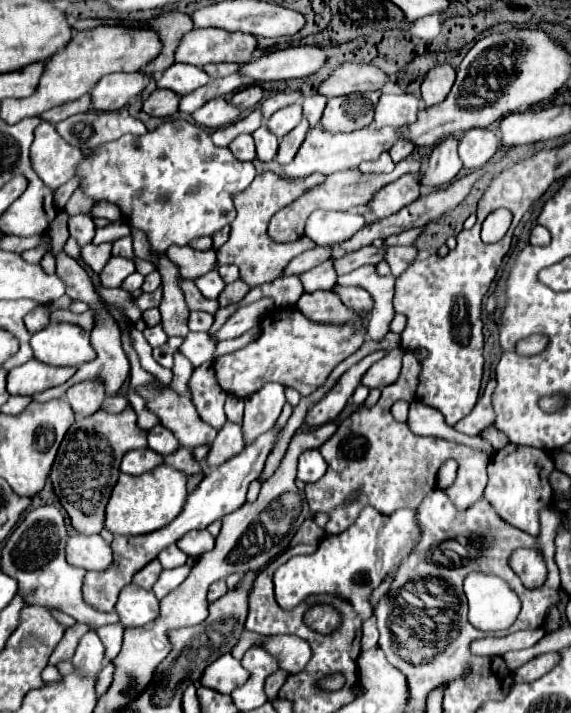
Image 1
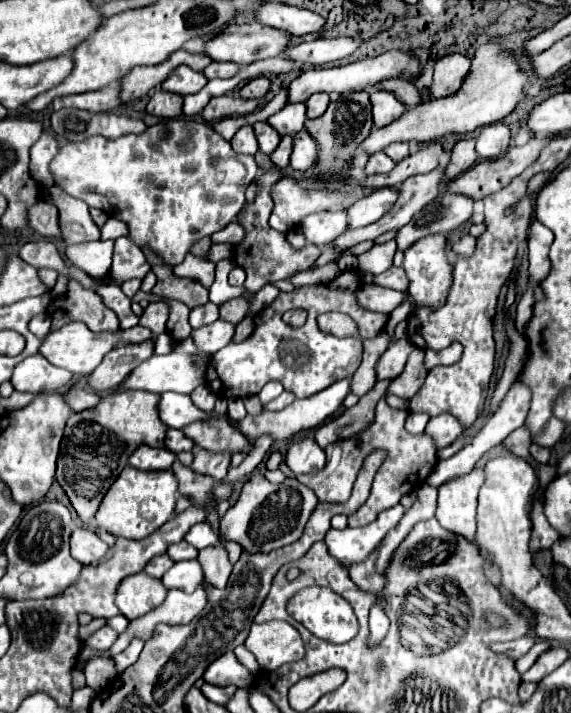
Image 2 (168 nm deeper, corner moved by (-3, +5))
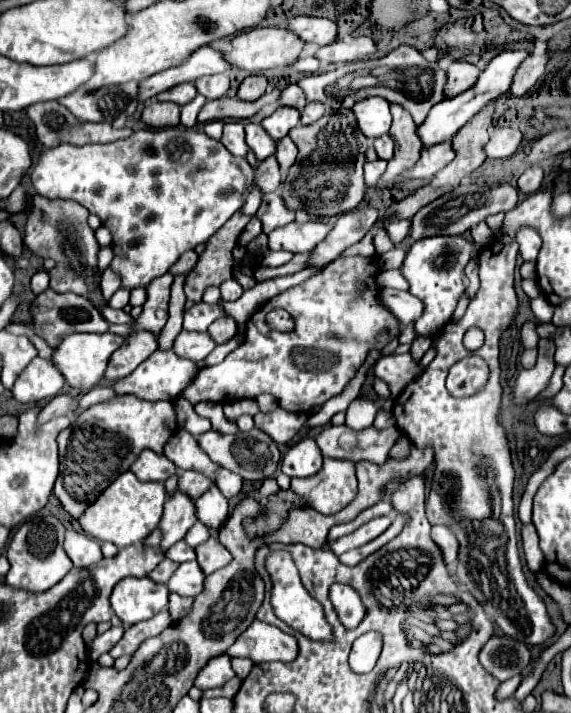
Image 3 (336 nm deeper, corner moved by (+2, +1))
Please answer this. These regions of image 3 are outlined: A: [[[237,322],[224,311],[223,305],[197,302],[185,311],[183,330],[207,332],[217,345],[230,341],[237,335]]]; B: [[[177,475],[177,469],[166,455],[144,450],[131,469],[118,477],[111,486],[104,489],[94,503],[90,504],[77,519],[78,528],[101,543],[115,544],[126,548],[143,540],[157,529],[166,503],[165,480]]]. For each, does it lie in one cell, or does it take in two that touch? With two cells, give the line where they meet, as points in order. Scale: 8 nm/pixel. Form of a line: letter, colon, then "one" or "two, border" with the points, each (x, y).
A: two, border (228, 318), (216, 319), (207, 328), (207, 331)
B: two, border (129, 470), (142, 481), (163, 482)

